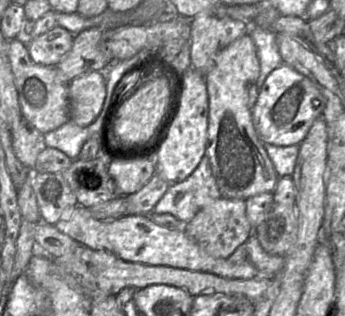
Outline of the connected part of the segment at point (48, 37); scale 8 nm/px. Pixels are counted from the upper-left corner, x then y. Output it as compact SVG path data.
M55 26L48 32L32 38L28 52L35 63L56 66L70 51L72 45L72 33L61 26Z

